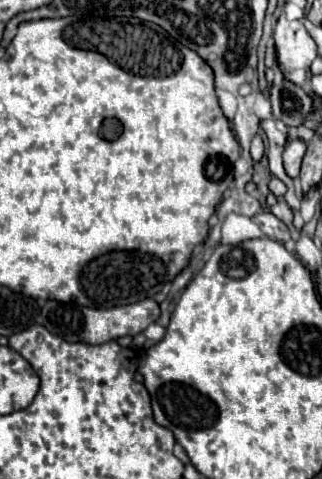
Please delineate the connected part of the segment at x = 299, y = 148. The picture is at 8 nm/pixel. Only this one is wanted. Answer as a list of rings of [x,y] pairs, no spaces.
[[[292,140],[284,150],[284,168],[292,180],[300,176],[300,166],[302,166],[304,154],[306,154],[306,144],[300,140]]]

